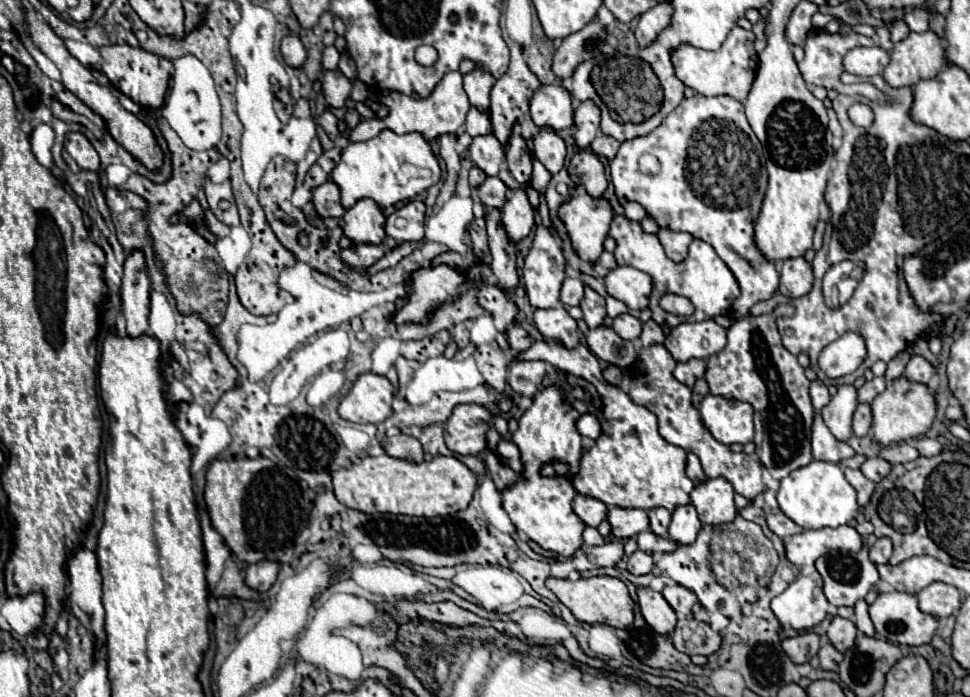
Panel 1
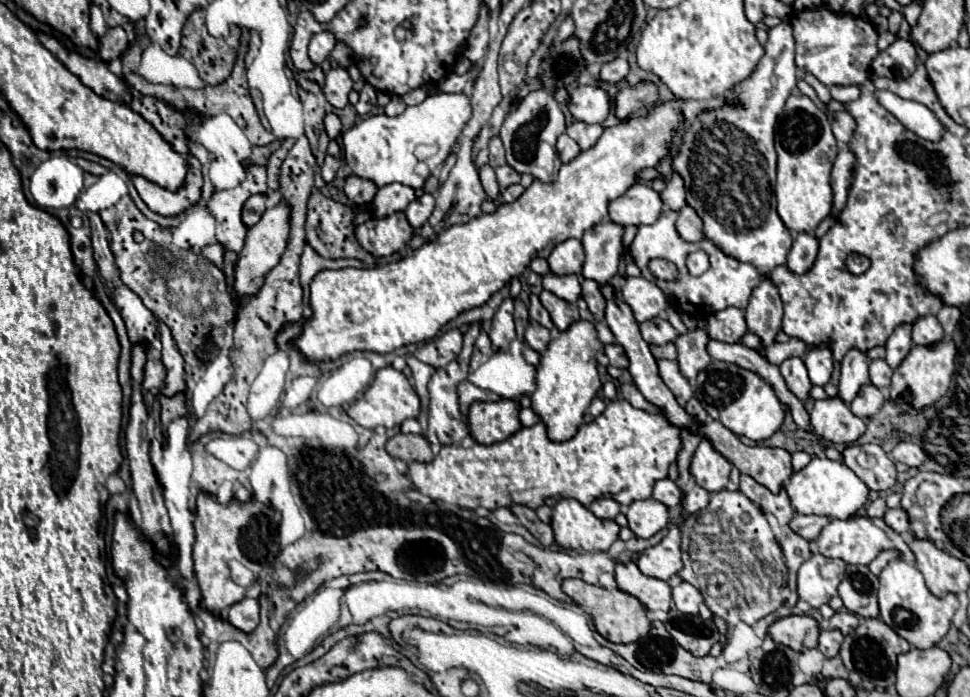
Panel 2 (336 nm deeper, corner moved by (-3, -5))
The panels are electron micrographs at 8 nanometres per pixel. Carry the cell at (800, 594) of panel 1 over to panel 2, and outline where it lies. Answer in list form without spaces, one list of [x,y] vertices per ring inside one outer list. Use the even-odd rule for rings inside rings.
[[[806,561],[798,571],[798,595],[808,601],[812,607],[820,607],[828,603],[834,595],[838,595],[838,585],[844,575],[834,579],[826,579],[820,575],[820,567],[814,561]]]

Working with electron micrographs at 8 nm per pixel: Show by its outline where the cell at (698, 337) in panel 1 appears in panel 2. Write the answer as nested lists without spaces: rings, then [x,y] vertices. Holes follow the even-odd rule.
[[[728,307],[720,313],[714,313],[708,319],[708,335],[710,339],[724,341],[724,343],[736,343],[746,331],[746,321],[744,321],[744,309]]]

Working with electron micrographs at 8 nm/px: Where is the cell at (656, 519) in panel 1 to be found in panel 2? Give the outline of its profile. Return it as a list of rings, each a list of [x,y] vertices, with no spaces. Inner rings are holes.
[[[660,479],[656,485],[654,485],[654,493],[652,493],[654,499],[662,501],[668,509],[674,509],[680,505],[682,501],[682,491],[678,489],[678,485],[672,481],[672,479]]]

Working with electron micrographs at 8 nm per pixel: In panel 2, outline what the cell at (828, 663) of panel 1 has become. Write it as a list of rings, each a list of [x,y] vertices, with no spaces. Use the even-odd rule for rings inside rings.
[[[822,629],[820,631],[820,641],[818,641],[818,649],[826,655],[826,657],[836,657],[840,651],[844,635],[838,629]]]

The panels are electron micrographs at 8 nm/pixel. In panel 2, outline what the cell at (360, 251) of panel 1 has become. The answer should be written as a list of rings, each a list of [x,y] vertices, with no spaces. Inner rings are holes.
[[[392,213],[388,217],[372,217],[356,227],[358,243],[374,257],[386,257],[402,249],[412,239],[412,227],[404,213]]]

